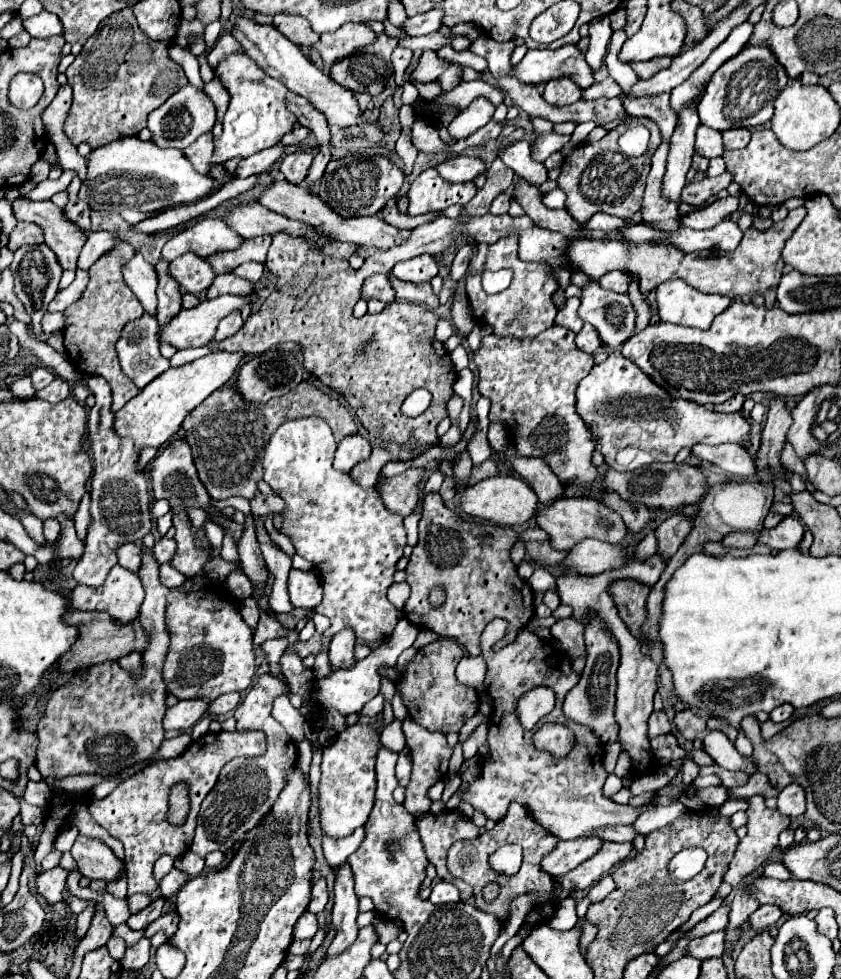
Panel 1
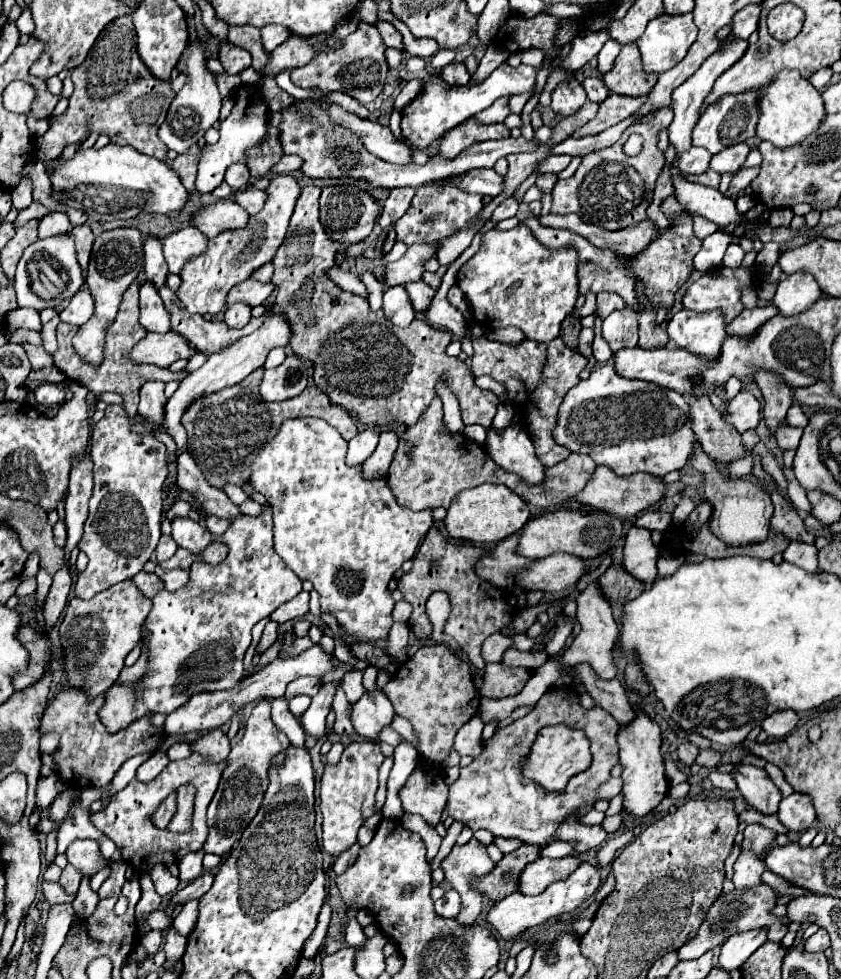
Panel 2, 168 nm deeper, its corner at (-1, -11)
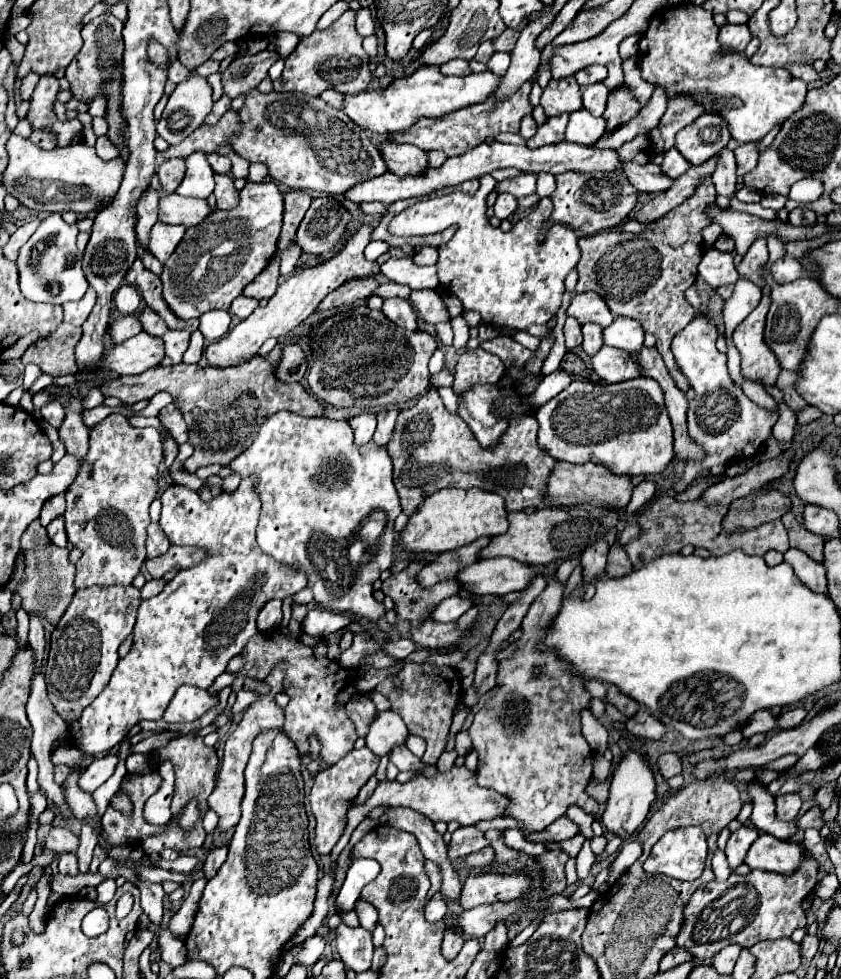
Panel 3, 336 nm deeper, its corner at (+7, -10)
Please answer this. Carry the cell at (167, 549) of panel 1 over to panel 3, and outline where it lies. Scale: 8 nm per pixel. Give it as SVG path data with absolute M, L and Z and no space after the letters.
M151 523L147 527L147 557L157 557L157 555L165 555L169 551L171 543L165 537L165 533L161 531L159 523Z

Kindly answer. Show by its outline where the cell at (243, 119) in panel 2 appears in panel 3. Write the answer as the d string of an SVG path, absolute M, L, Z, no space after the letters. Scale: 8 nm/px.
M195 151L185 159L187 173L181 181L177 193L183 197L199 197L207 199L215 187L213 183L213 169L207 161L207 155L203 151Z

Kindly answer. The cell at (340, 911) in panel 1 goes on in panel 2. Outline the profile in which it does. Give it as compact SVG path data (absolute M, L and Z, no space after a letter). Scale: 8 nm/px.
M355 842L351 848L347 848L345 852L341 852L339 856L337 856L337 860L333 862L333 870L335 870L335 874L341 874L341 872L345 872L345 868L349 868L349 864L353 864L353 860L357 858L357 852L359 852L359 842Z

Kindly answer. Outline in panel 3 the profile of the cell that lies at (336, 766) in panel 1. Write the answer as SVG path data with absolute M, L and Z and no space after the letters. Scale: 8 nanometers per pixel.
M363 747L361 751L353 749L349 755L339 759L335 765L317 773L313 789L309 793L309 803L311 803L311 811L315 815L315 821L317 821L315 845L317 845L319 855L329 855L331 849L335 847L335 843L339 841L339 837L343 835L351 801L359 793L359 789L369 781L369 777L373 777L377 765L379 765L379 757L373 755L367 747Z

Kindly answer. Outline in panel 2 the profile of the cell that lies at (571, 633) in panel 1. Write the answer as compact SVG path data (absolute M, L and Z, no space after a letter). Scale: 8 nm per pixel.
M579 664L575 666L575 672L579 674L581 682L587 686L591 698L597 702L597 706L601 706L603 710L607 710L619 724L619 728L625 728L633 722L635 712L627 702L627 694L625 688L621 686L621 682L617 678L613 680L601 680L595 676L595 672L591 670L589 664Z

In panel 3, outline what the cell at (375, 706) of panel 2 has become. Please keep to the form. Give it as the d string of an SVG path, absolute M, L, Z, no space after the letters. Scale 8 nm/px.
M379 711L369 725L369 733L365 737L367 747L375 753L375 755L387 755L391 751L393 745L401 745L405 743L407 737L407 727L403 723L403 719L393 713L393 711Z

